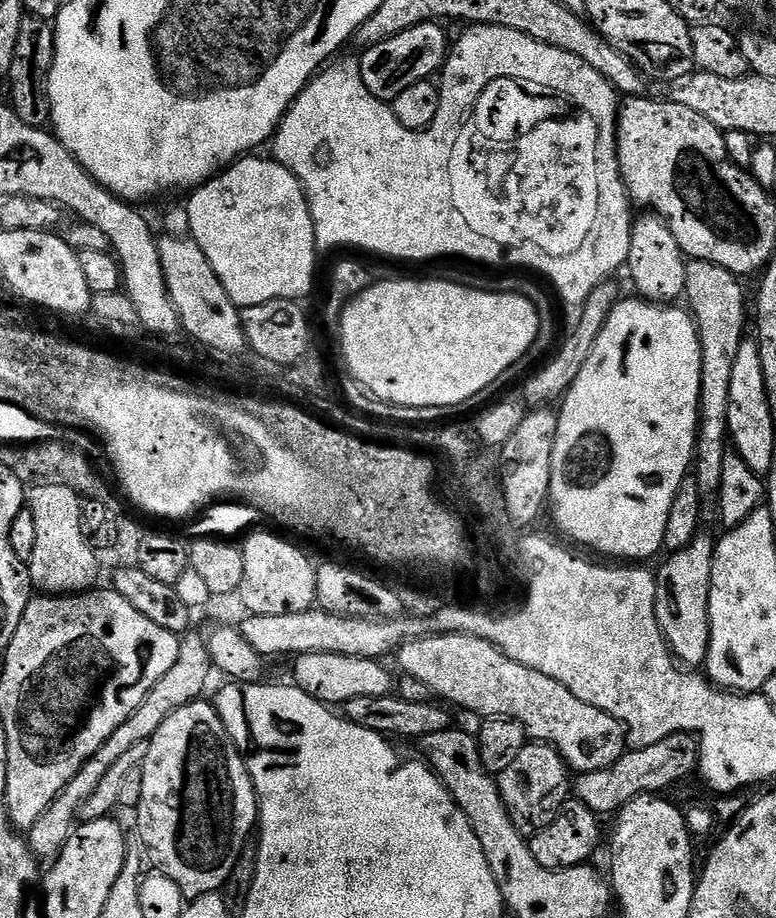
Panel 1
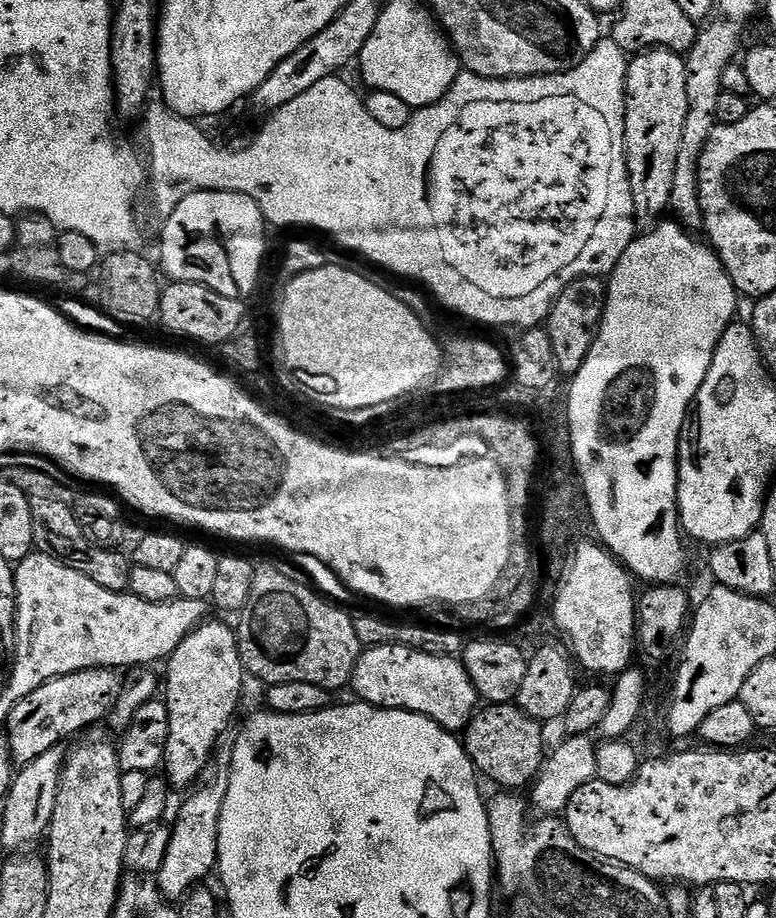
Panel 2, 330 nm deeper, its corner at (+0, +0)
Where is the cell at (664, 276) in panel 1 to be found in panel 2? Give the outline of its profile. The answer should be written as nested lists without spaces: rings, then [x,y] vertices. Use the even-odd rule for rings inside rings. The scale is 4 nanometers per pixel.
[[[654,48],[633,55],[628,62],[624,106],[624,157],[634,198],[636,223],[651,230],[669,211],[670,186],[674,186],[674,166],[682,146],[682,126],[686,126],[685,57],[668,48]]]

